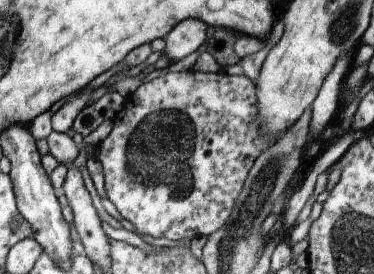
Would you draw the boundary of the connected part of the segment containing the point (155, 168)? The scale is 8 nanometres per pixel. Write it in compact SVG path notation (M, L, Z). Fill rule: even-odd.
M220 71L218 73L170 72L163 78L156 78L141 84L132 95L126 98L124 107L113 117L114 127L109 135L98 144L97 159L103 167L106 197L116 206L118 213L136 227L139 235L166 237L170 241L194 239L195 236L209 236L218 231L227 221L239 193L246 181L248 172L258 156L271 145L271 141L261 134L261 117L257 106L255 83L246 76L233 76Z

